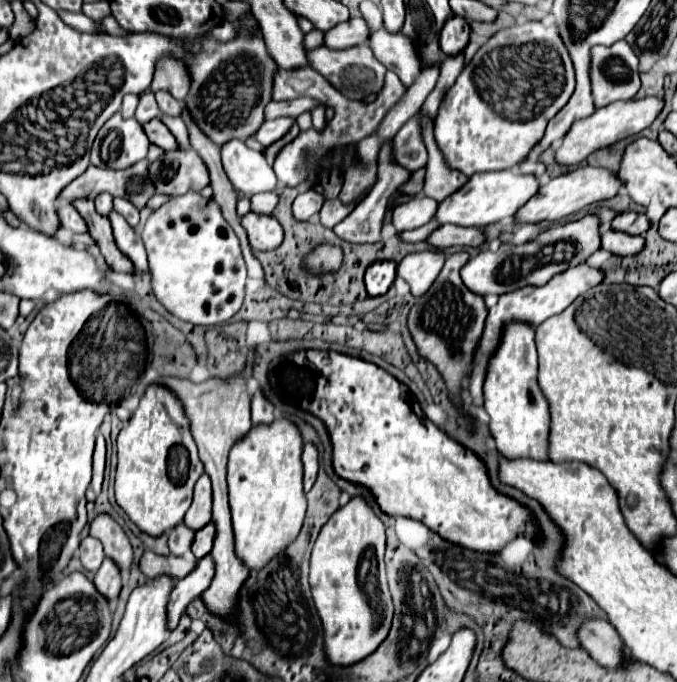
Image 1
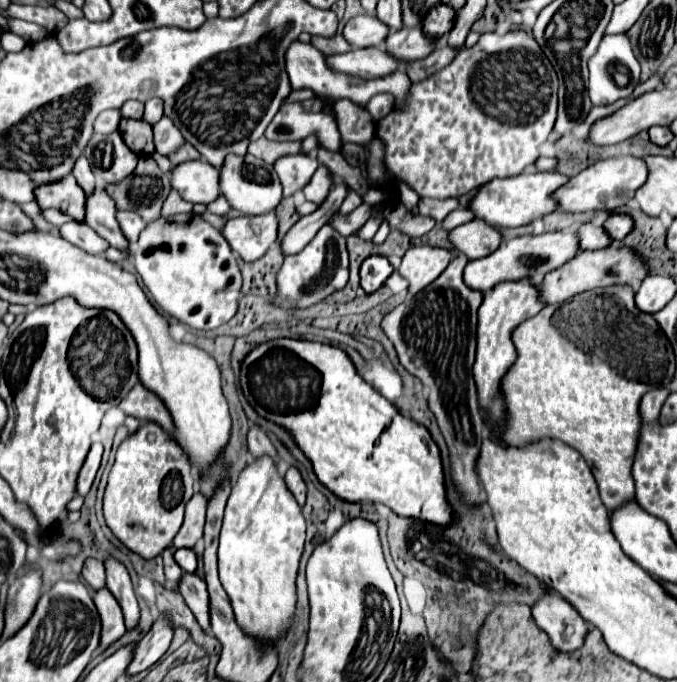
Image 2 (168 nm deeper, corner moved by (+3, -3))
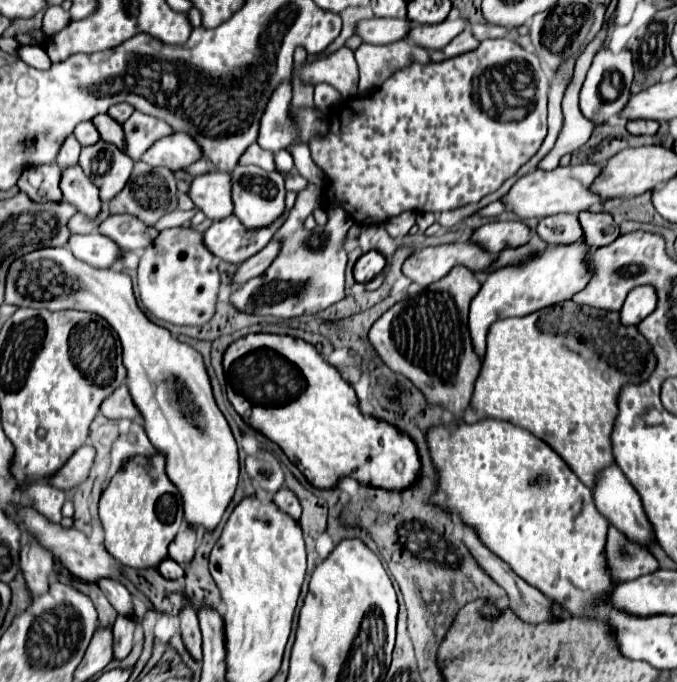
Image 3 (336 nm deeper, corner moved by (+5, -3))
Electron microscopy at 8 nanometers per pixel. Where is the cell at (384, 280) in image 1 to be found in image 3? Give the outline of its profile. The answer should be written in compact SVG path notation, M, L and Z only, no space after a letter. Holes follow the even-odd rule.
M371 250L371 252L363 254L363 256L357 260L355 268L353 268L355 280L357 280L357 282L369 282L373 276L377 276L377 274L385 268L385 264L387 264L385 256L383 256L381 252L377 252L377 250Z

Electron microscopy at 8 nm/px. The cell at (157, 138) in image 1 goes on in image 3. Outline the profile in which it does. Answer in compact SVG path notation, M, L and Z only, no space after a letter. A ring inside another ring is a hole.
M97 114L97 116L93 116L91 118L91 122L95 124L95 128L97 128L97 132L99 132L99 138L103 140L103 142L111 142L111 144L115 144L117 148L121 148L121 144L123 144L123 136L121 136L121 124L117 124L111 116L107 116L107 114Z

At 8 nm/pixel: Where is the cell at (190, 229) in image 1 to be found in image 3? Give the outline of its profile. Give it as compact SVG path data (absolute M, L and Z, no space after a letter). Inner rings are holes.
M169 228L143 250L137 284L141 302L151 316L177 326L201 326L215 312L219 294L217 258L205 248L199 232L191 228Z

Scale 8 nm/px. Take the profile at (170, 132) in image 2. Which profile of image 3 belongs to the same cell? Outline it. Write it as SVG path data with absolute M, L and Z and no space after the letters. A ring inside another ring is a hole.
M183 132L165 136L165 140L159 140L159 144L153 144L153 148L149 148L145 156L141 156L141 160L151 166L165 166L171 170L187 168L201 158L203 158L203 152L197 146L197 142Z

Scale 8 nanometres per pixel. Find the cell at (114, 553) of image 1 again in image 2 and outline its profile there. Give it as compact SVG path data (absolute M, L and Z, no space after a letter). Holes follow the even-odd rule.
M113 556L105 558L105 572L107 572L107 588L117 598L117 602L125 614L127 628L133 628L139 620L139 606L137 606L137 598L135 598L133 586L131 586L129 572L127 572L125 564Z

